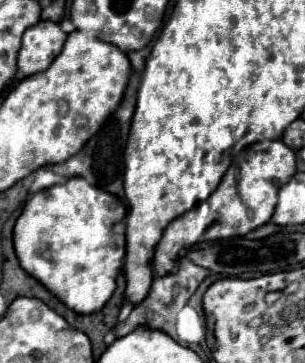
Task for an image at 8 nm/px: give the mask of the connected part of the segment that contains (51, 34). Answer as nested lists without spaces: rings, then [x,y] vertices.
[[[40,20],[32,28],[24,32],[22,48],[18,54],[18,68],[24,76],[32,76],[36,72],[44,72],[52,60],[60,54],[66,32],[60,28],[58,22]]]

